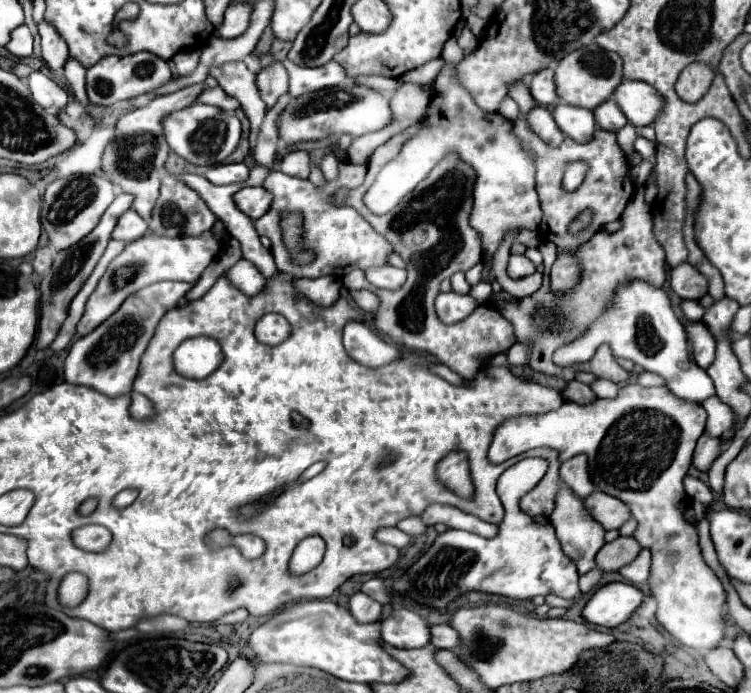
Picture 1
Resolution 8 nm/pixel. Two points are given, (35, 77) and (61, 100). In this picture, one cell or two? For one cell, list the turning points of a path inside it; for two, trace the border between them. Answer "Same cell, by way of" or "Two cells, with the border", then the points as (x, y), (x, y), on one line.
Same cell, by way of (48, 87)

